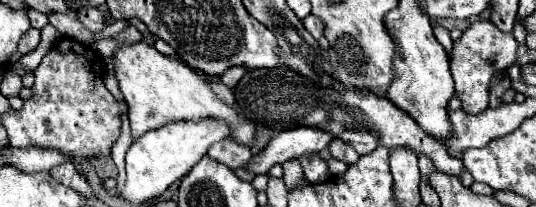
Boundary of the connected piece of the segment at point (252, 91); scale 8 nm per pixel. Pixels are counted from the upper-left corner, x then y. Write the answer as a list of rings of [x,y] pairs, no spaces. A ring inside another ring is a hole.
[[[290,68],[248,70],[242,76],[242,80],[234,86],[234,96],[236,104],[240,106],[242,114],[248,116],[248,120],[262,124],[270,130],[280,132],[300,126],[316,126],[330,132],[334,138],[344,140],[360,154],[368,154],[378,146],[408,146],[416,154],[424,152],[426,156],[430,156],[440,172],[450,176],[462,176],[462,160],[450,156],[446,146],[440,144],[440,140],[432,140],[432,136],[428,136],[406,112],[400,112],[400,108],[396,108],[388,98],[372,96],[370,92],[366,94],[356,88],[324,88]]]

